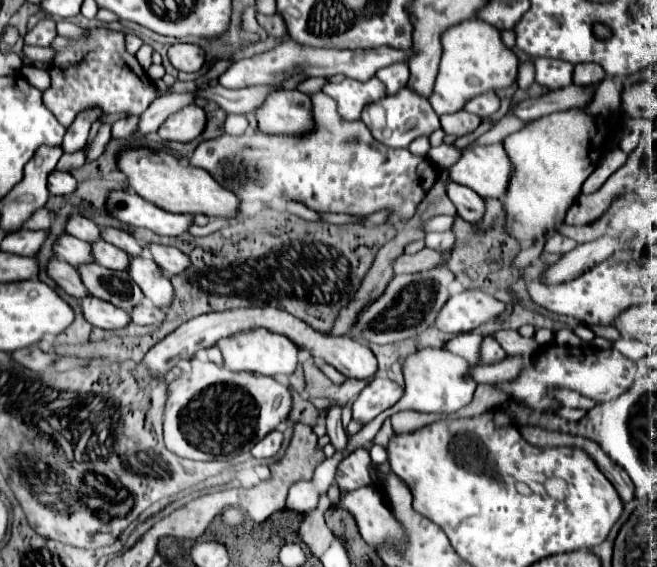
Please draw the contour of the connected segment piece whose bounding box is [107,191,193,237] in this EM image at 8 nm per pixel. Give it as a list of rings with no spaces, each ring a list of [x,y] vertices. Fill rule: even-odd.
[[[113,191],[107,207],[115,219],[131,227],[147,227],[157,235],[183,235],[193,225],[191,215],[177,215],[159,209],[143,197],[129,191]]]

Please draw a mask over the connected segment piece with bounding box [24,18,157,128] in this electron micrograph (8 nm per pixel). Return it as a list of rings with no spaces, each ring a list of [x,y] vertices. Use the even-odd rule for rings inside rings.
[[[45,18],[26,33],[24,44],[40,47],[51,45],[51,49],[55,51],[53,65],[49,65],[51,87],[43,91],[43,103],[66,128],[71,125],[81,109],[99,105],[105,113],[127,111],[129,115],[141,115],[157,97],[151,79],[145,75],[145,69],[139,65],[135,55],[127,53],[123,31],[91,29],[89,35],[83,39],[65,39],[57,35],[56,23]],[[95,33],[105,35],[103,39],[99,39],[99,35]]]

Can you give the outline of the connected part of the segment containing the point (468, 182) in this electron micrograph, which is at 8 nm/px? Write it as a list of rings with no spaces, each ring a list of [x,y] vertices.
[[[469,145],[451,167],[451,179],[477,191],[481,197],[499,199],[507,189],[509,177],[511,165],[501,145]]]

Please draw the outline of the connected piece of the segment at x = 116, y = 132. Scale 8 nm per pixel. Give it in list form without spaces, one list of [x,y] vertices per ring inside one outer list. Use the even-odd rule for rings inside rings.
[[[129,116],[128,118],[117,120],[117,123],[113,123],[113,127],[111,127],[113,137],[123,137],[123,139],[131,137],[133,131],[137,131],[138,121],[139,116]]]

